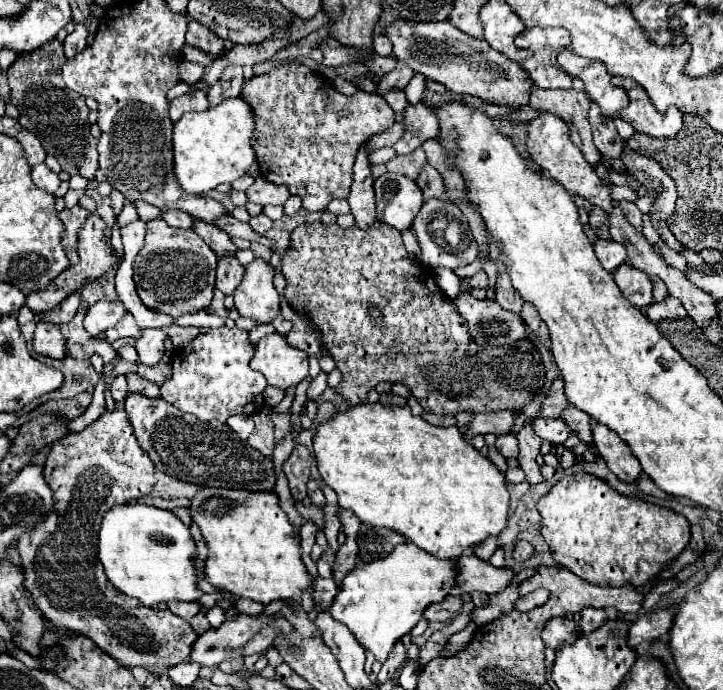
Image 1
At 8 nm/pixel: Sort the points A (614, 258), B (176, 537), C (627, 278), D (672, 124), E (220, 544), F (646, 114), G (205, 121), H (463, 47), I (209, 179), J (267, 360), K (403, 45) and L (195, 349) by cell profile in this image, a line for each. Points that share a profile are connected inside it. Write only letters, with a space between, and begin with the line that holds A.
A
B
C
D F
E
G I
H K
J
L

